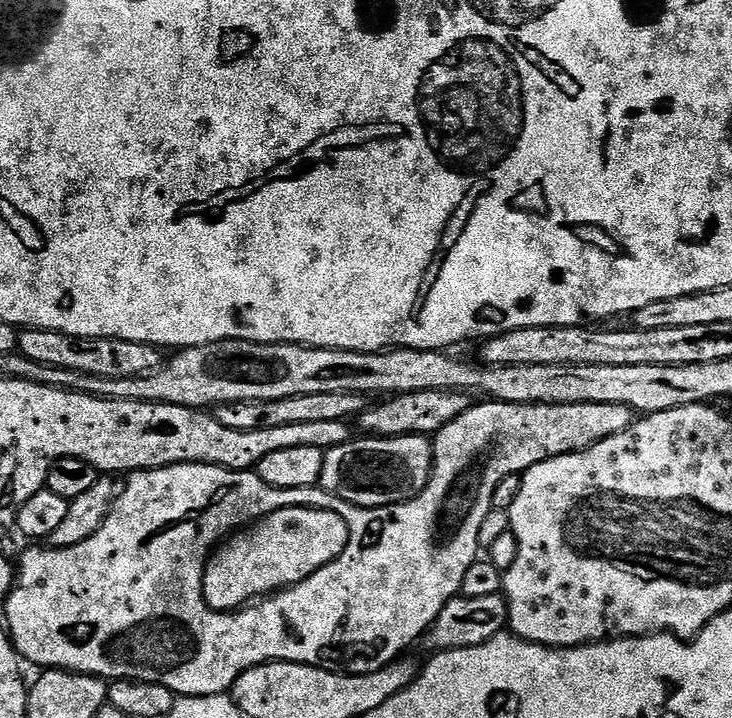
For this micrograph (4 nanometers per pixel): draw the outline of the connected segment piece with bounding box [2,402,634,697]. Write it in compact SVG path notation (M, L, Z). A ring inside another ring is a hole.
M499 402L473 403L466 414L454 418L432 440L432 473L428 484L413 498L401 504L391 504L385 508L359 508L337 496L331 496L323 488L275 488L252 470L233 470L219 468L217 464L170 464L166 468L150 468L131 473L128 480L119 489L112 502L112 509L102 522L102 526L86 542L69 548L52 548L48 552L28 552L18 560L16 584L8 599L3 601L2 608L8 615L6 629L11 637L12 647L25 661L37 664L40 670L63 670L65 672L81 672L87 676L98 676L109 682L113 680L141 680L142 682L158 682L182 696L219 696L227 693L236 679L248 668L257 668L269 662L291 662L308 664L311 668L325 668L327 672L338 672L349 676L361 676L382 670L405 655L404 652L416 639L423 637L438 618L442 606L454 599L462 586L462 577L466 570L478 558L481 551L478 530L482 530L482 522L486 522L486 514L492 511L492 499L498 482L507 476L523 474L538 462L546 462L555 456L565 456L571 452L581 452L622 430L631 428L634 413L631 408L617 404L502 404ZM283 508L317 508L330 510L338 514L348 527L348 545L346 550L334 562L322 566L310 578L298 582L292 588L283 589L271 598L261 599L251 606L236 611L216 612L204 600L204 566L210 553L227 537L237 530L277 512Z

